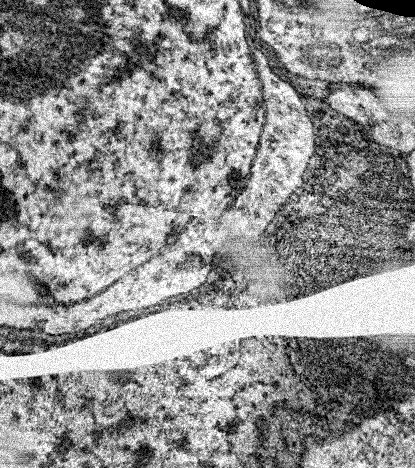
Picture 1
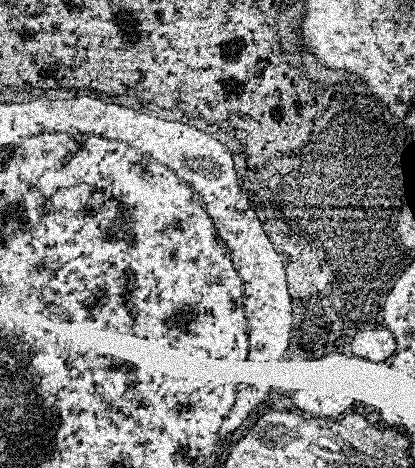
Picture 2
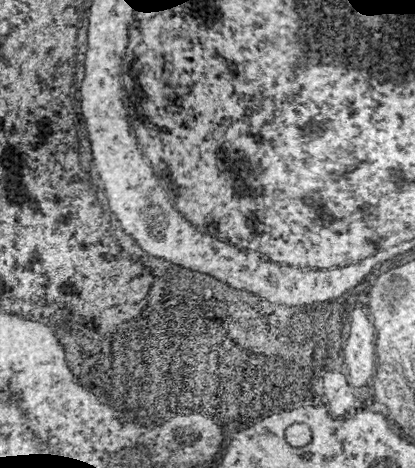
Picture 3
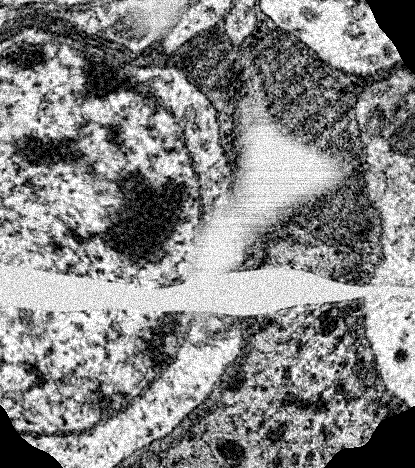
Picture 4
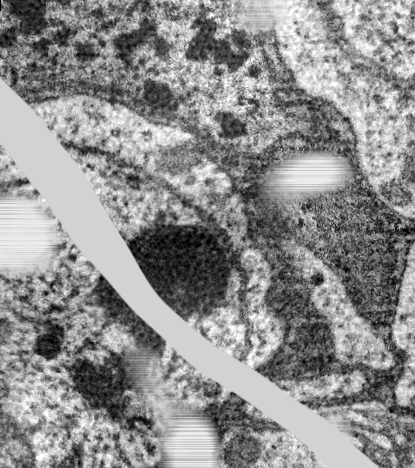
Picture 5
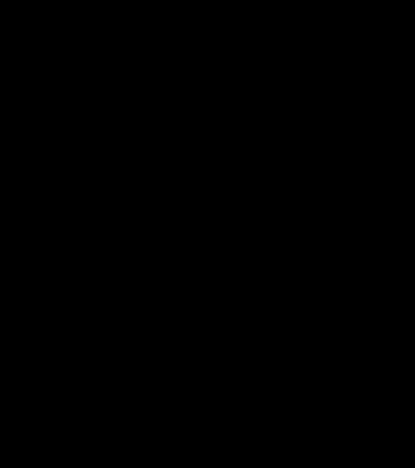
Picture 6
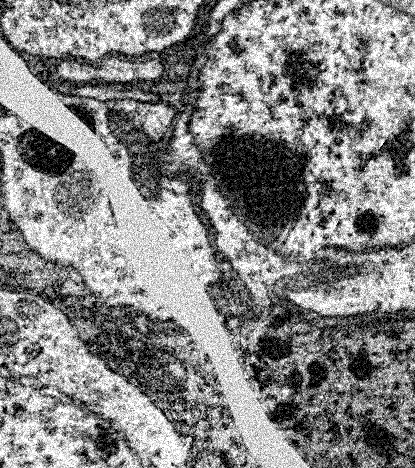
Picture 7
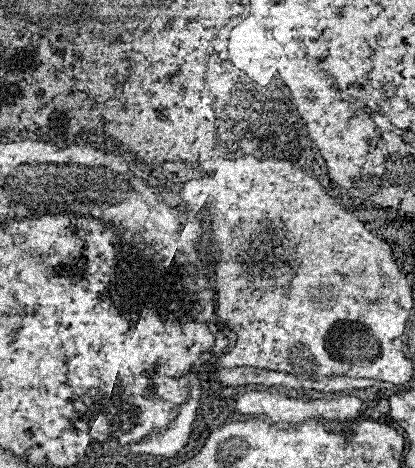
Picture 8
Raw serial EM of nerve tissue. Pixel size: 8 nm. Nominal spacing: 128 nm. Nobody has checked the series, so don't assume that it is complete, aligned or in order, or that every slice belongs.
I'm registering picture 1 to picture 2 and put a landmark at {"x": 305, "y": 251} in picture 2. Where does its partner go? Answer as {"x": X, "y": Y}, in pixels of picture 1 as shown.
{"x": 314, "y": 204}

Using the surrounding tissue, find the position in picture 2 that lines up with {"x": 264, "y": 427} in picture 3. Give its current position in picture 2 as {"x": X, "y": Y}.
{"x": 404, "y": 278}

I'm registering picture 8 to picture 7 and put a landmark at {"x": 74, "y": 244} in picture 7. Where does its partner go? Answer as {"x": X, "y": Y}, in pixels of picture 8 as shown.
{"x": 326, "y": 246}

